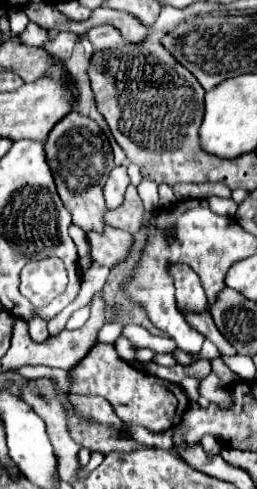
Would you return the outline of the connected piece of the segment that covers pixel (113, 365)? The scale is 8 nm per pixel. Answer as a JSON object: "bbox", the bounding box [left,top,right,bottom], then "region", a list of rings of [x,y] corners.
{"bbox":[69,342,189,432],"region":[[[101,342],[93,344],[85,358],[81,358],[77,366],[69,370],[69,394],[103,396],[125,426],[143,426],[151,432],[173,430],[189,408],[189,398],[181,386],[129,368],[129,364],[119,358],[113,344]]]}

